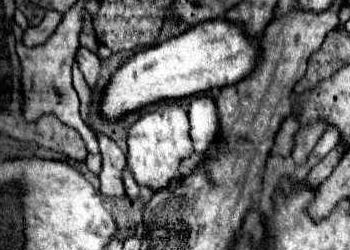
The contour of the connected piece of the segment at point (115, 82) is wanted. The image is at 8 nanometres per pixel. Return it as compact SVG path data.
M224 19L204 21L188 27L182 35L164 43L148 47L126 59L110 77L102 91L100 111L110 123L120 121L124 115L144 109L158 101L172 101L206 93L212 87L238 83L246 77L258 61L258 39L248 39L242 27L226 23Z

